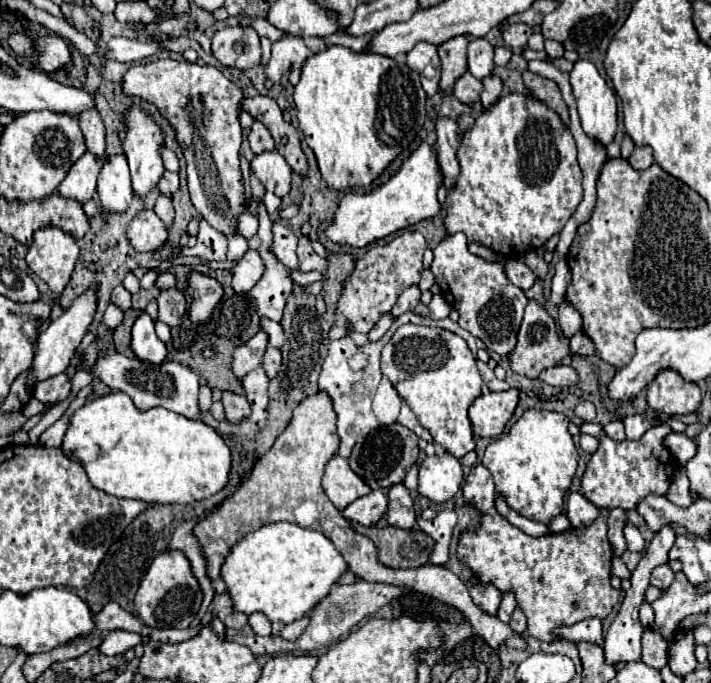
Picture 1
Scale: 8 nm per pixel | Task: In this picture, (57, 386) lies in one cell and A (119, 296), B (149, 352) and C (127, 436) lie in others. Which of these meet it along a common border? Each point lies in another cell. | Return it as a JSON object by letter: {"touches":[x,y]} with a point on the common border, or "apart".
{"A":"apart","B":"apart","C":"apart"}

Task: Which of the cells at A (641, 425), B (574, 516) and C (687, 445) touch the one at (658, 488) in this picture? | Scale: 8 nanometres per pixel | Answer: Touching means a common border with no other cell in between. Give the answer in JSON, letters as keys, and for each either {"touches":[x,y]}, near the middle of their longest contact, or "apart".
{"A":{"touches":[640,437]},"B":{"touches":[589,500]},"C":{"touches":[669,449]}}

